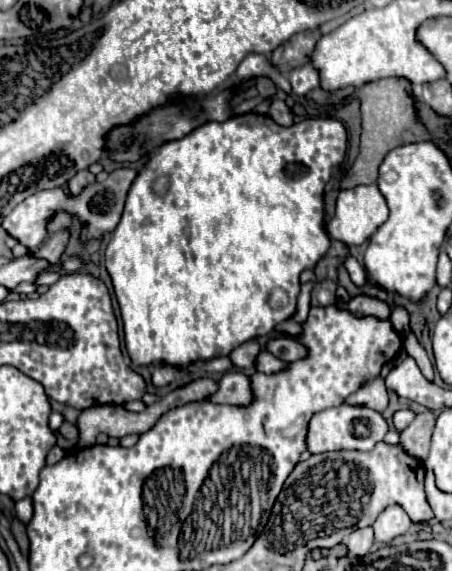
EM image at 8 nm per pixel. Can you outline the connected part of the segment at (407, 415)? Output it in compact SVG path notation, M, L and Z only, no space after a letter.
M399 410L399 412L395 412L395 416L393 416L393 424L395 424L395 428L397 428L397 432L401 432L401 430L405 430L411 422L413 422L413 418L415 418L415 412L411 412L411 410Z

